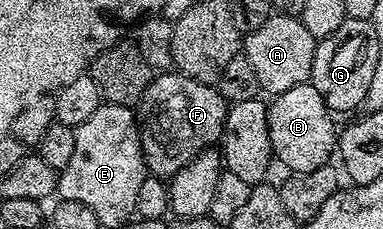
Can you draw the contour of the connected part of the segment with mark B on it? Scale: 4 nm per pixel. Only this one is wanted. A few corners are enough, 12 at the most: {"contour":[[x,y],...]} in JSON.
{"contour":[[309,82],[278,93],[267,117],[291,174],[331,164],[336,117]]}

